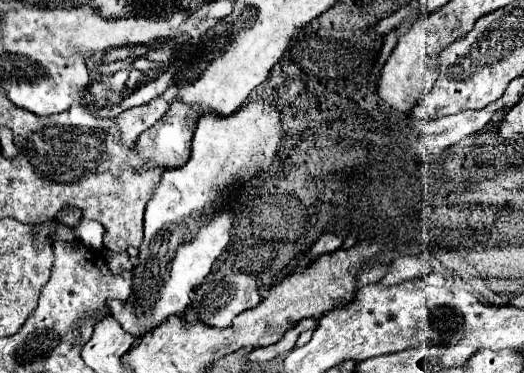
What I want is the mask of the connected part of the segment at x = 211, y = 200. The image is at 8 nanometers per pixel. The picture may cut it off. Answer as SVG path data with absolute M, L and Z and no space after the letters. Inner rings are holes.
M258 99L242 109L238 109L234 115L222 117L214 113L206 113L198 119L194 139L192 139L192 153L186 165L178 169L166 169L162 173L160 183L154 187L152 197L146 205L146 217L144 217L144 241L140 245L140 257L138 265L134 267L134 287L132 295L126 301L110 301L108 307L112 311L112 317L120 323L124 331L130 335L146 335L160 323L164 323L170 315L182 315L184 309L190 303L190 293L194 287L198 287L204 277L210 273L212 263L218 259L218 255L224 251L224 247L230 241L230 227L232 227L232 211L234 197L238 189L252 179L260 171L270 171L278 159L278 149L282 143L282 125L280 115L276 107L268 99ZM226 197L228 215L210 215L216 213L216 209L222 209Z

